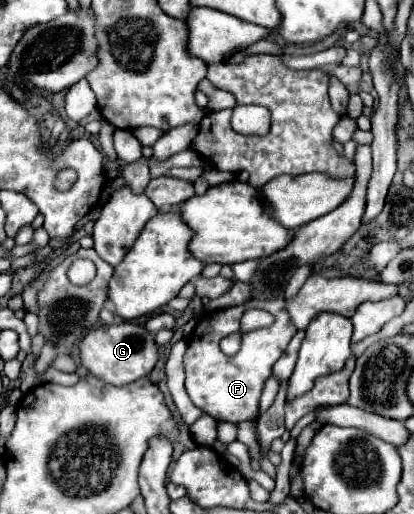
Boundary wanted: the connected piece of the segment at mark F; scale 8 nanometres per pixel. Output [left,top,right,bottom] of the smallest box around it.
[185,299,297,423]

